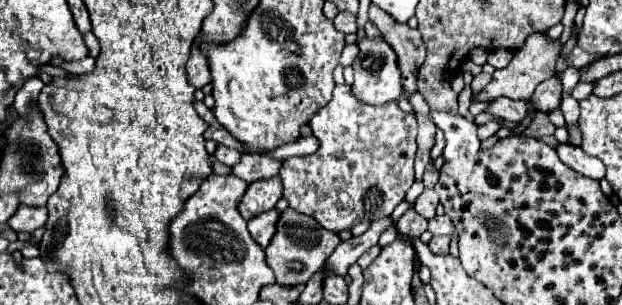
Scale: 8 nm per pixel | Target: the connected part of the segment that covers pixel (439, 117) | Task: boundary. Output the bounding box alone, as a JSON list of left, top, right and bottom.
[430,112,480,160]

